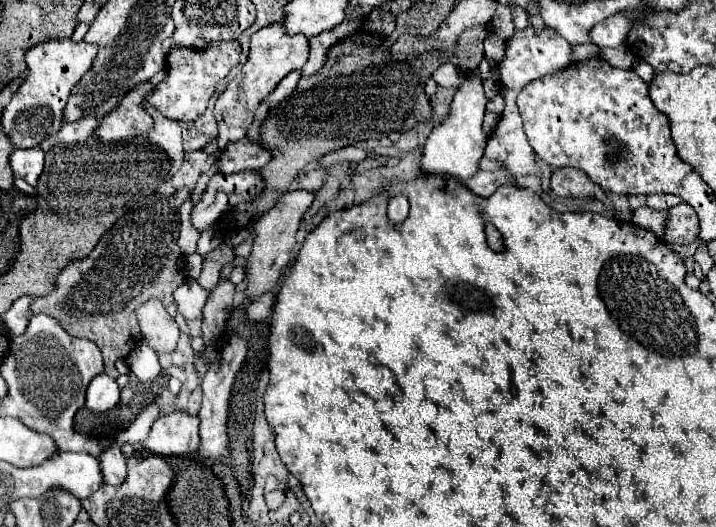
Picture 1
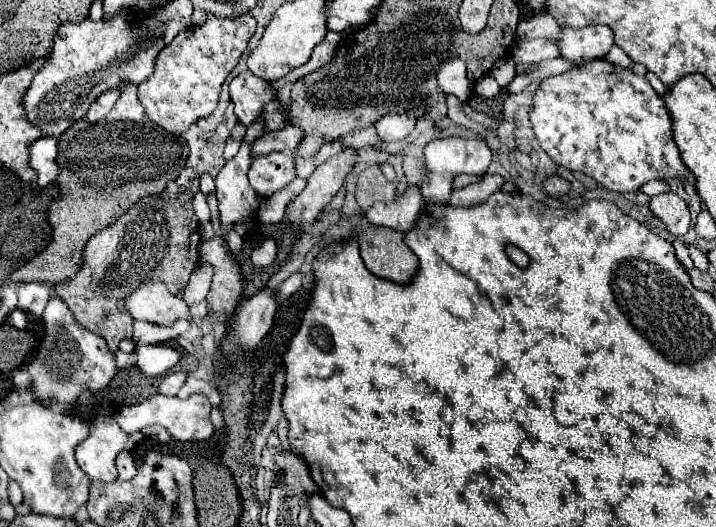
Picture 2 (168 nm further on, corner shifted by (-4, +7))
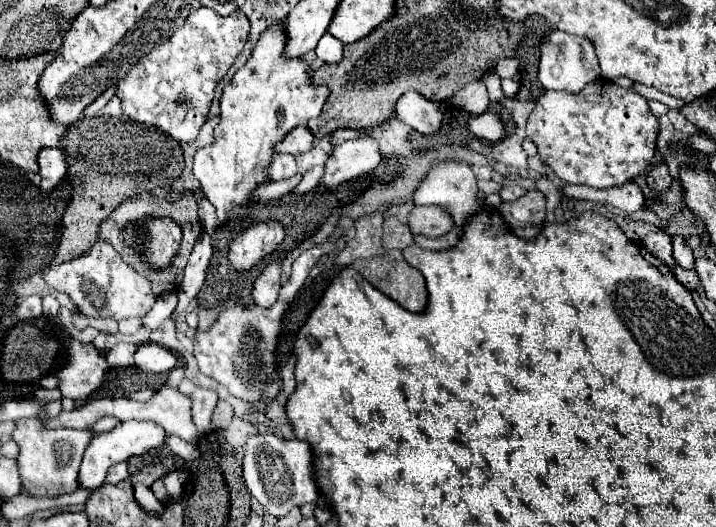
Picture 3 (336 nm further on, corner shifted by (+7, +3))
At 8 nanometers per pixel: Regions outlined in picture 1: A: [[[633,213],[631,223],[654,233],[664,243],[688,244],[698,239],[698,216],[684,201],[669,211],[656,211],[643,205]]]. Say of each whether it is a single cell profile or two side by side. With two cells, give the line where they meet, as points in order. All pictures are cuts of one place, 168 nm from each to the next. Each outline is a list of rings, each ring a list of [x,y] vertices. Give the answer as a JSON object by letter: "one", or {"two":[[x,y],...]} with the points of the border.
{"A":{"two":[[669,211],[666,225],[663,238]]}}

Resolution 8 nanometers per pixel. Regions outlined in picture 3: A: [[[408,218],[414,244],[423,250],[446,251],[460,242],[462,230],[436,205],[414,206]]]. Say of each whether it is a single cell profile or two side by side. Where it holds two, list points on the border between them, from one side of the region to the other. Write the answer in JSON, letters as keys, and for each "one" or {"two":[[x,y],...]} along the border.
{"A":{"two":[[455,227],[440,236],[428,237],[417,235],[414,238]]}}

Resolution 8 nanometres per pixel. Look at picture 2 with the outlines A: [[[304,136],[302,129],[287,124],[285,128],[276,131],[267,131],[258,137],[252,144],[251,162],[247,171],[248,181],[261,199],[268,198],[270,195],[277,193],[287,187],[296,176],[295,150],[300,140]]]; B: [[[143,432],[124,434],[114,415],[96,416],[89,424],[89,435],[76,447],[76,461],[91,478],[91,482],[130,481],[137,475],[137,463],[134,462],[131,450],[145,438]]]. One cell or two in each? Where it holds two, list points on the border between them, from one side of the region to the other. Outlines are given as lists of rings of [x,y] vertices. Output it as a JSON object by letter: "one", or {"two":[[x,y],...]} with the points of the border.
{"A":{"two":[[294,154],[275,151],[259,154],[251,158]]},"B":{"two":[[130,452],[124,449],[114,459],[117,477]]}}

